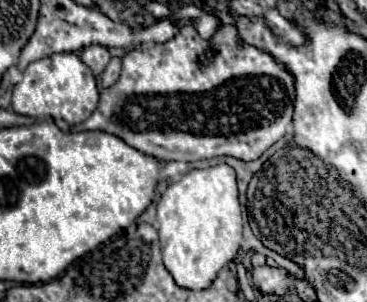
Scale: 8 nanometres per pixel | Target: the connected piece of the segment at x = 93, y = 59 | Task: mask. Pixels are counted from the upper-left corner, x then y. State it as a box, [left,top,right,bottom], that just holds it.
[80,44,110,74]

